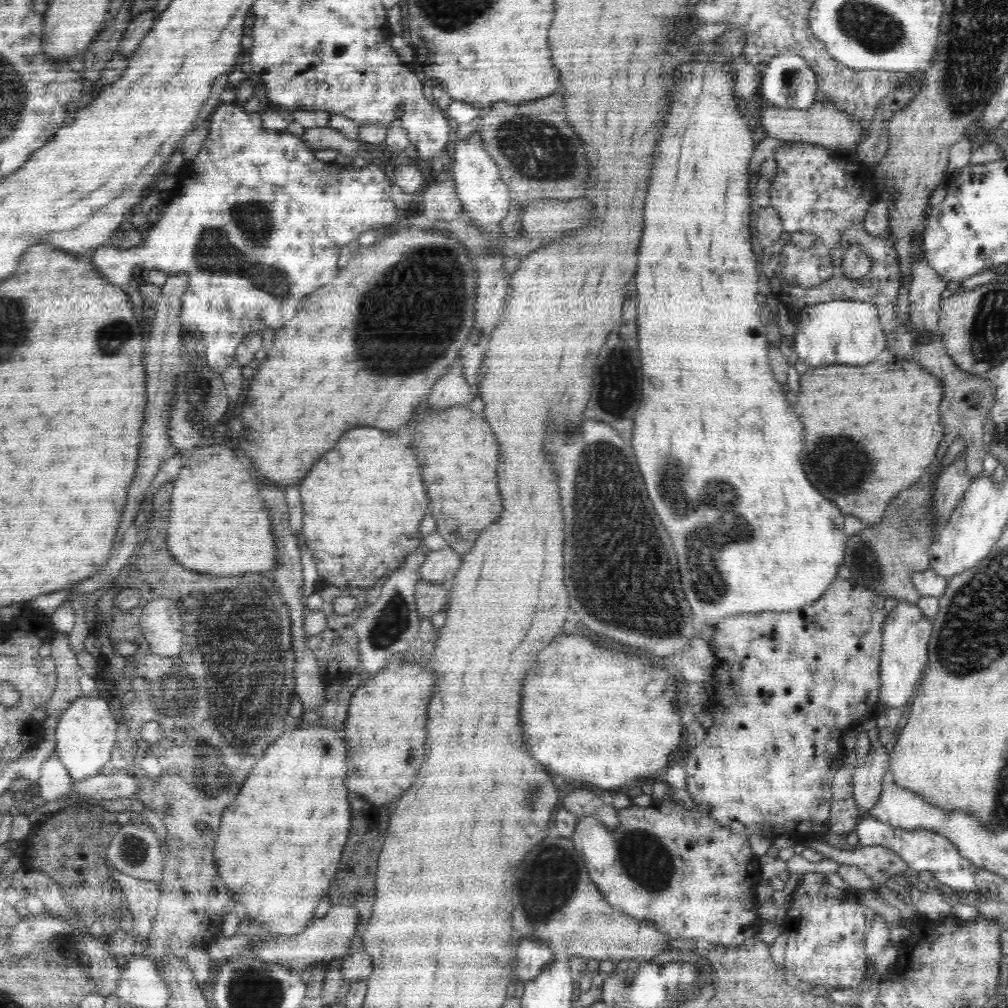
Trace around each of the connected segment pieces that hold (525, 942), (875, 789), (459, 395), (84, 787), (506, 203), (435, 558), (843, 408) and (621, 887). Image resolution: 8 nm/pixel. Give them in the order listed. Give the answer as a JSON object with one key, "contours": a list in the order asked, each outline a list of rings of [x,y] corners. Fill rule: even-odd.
{"contours":[[[[518,938],[518,940],[522,940],[522,942],[516,942],[517,947],[514,953],[514,958],[517,958],[515,978],[519,978],[524,982],[527,982],[528,980],[533,979],[546,965],[553,962],[555,959],[555,952],[553,949],[549,948],[547,944],[539,941],[520,938]]],[[[877,740],[871,744],[866,762],[854,773],[853,797],[862,815],[869,815],[878,802],[883,789],[882,782],[889,771],[890,763],[888,751]]],[[[458,356],[451,363],[448,372],[444,378],[440,378],[440,382],[436,382],[432,394],[428,396],[428,408],[430,410],[446,410],[446,408],[457,406],[458,404],[466,404],[468,400],[472,400],[474,390],[463,375],[463,368],[459,363]]],[[[132,769],[120,770],[115,774],[98,774],[82,781],[72,781],[71,794],[87,795],[92,800],[131,798],[139,789],[138,779]]],[[[480,133],[472,134],[467,140],[457,140],[453,153],[456,194],[462,203],[463,217],[475,224],[488,226],[500,224],[509,212],[512,198],[508,185],[504,183],[496,161],[486,153]]],[[[449,545],[439,551],[427,551],[426,558],[419,568],[419,574],[424,582],[443,584],[454,578],[461,564],[461,556]]],[[[884,350],[884,354],[878,354],[876,360],[872,360],[872,364],[868,366],[826,366],[826,368],[812,368],[804,373],[804,376],[800,376],[800,394],[798,394],[798,404],[794,406],[796,410],[796,416],[800,418],[800,422],[804,424],[804,434],[806,434],[806,446],[804,446],[804,454],[802,454],[802,466],[804,466],[804,472],[808,476],[808,480],[816,486],[816,490],[820,490],[820,494],[830,500],[830,502],[836,502],[836,506],[844,512],[844,514],[856,514],[856,518],[860,518],[869,526],[872,524],[878,524],[882,520],[882,514],[884,510],[888,508],[888,504],[906,488],[910,488],[912,484],[916,484],[924,474],[926,470],[930,468],[934,456],[936,456],[936,450],[942,442],[942,436],[944,436],[944,424],[942,424],[942,418],[940,418],[940,407],[943,398],[943,388],[940,381],[930,374],[920,363],[916,363],[914,360],[910,362],[902,362],[903,358],[897,357],[897,355],[890,356],[888,350]]],[[[674,800],[655,802],[649,807],[630,806],[620,811],[619,824],[614,829],[609,829],[594,816],[579,817],[578,824],[570,839],[585,862],[586,870],[594,885],[599,888],[604,896],[604,901],[612,905],[614,909],[628,914],[635,920],[644,923],[652,923],[656,928],[667,934],[672,939],[692,939],[694,943],[699,938],[705,938],[713,946],[724,945],[726,948],[739,946],[742,942],[756,936],[762,924],[758,916],[758,908],[761,902],[756,897],[755,887],[761,881],[761,870],[758,866],[758,855],[750,848],[746,835],[733,833],[730,829],[724,828],[717,820],[704,815],[696,809],[690,809]]]]}

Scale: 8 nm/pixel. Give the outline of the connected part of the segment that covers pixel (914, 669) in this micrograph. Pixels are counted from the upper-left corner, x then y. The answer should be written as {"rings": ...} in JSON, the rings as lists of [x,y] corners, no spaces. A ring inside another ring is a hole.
{"rings":[[[896,602],[883,626],[880,657],[879,702],[890,708],[906,710],[915,694],[915,688],[923,678],[923,670],[929,661],[932,646],[933,623],[925,617],[918,605]]]}

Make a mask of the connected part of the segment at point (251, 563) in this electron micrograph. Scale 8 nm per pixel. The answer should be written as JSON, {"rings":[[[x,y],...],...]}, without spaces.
{"rings":[[[212,444],[204,447],[196,446],[187,454],[184,467],[172,486],[172,504],[170,504],[170,518],[167,525],[167,550],[178,563],[191,571],[214,574],[216,576],[238,576],[238,574],[248,574],[248,572],[264,572],[270,574],[276,568],[276,546],[274,546],[274,534],[272,534],[272,522],[270,522],[270,512],[264,506],[264,500],[258,496],[258,486],[254,476],[250,476],[252,471],[244,460],[240,452],[228,449],[225,444]]]}

